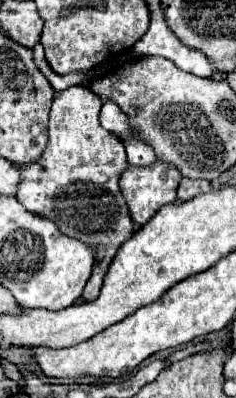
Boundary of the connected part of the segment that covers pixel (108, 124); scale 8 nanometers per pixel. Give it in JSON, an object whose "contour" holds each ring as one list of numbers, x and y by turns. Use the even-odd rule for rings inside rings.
{"contour":[[106,102,102,106,100,122,106,130,112,130,116,136,128,136,130,134,130,122,128,122,126,114,114,102]]}

